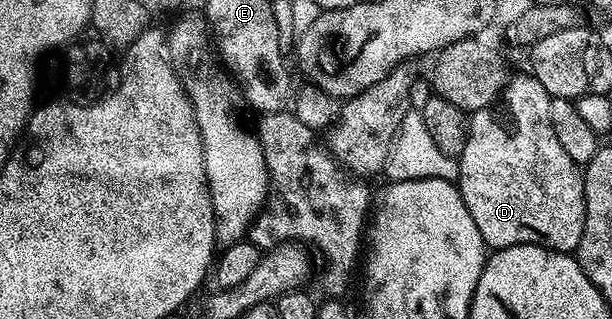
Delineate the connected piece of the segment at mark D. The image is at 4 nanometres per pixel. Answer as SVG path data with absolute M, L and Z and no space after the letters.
M533 75L515 76L502 91L500 100L489 109L478 109L469 118L470 134L461 157L457 158L459 175L456 180L464 207L476 222L484 243L491 250L513 245L542 245L557 253L577 250L584 231L584 173L564 152L564 147L552 131L548 112L551 95Z

